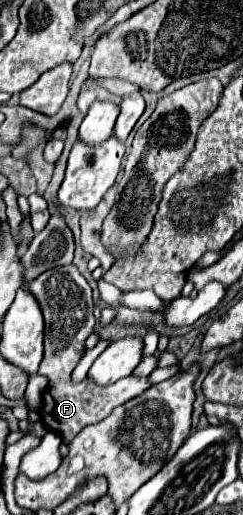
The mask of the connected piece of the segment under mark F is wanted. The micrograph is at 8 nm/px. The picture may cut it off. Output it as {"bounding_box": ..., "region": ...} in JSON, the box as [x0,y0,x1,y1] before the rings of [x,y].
{"bounding_box":[30,265,150,443],"region":[[[76,265],[54,267],[30,283],[30,289],[44,313],[46,335],[44,335],[44,361],[40,363],[38,373],[50,379],[50,385],[44,393],[44,407],[40,409],[42,423],[62,435],[64,443],[70,443],[74,435],[86,425],[98,423],[112,413],[114,407],[130,401],[144,393],[150,383],[146,377],[130,377],[130,381],[116,381],[108,387],[100,387],[94,381],[86,379],[78,385],[70,381],[70,373],[84,355],[84,341],[92,333],[94,327],[94,311],[92,311],[92,289],[86,283],[84,275]]]}

